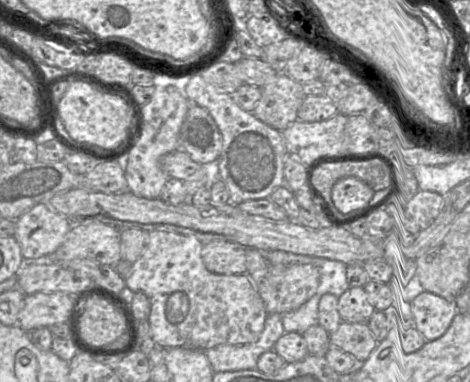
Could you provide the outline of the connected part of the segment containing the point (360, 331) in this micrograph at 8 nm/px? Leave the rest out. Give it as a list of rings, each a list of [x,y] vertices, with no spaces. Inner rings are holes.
[[[341,322],[330,334],[331,347],[336,347],[353,355],[358,361],[365,361],[377,347],[379,341],[374,337],[367,323]]]

